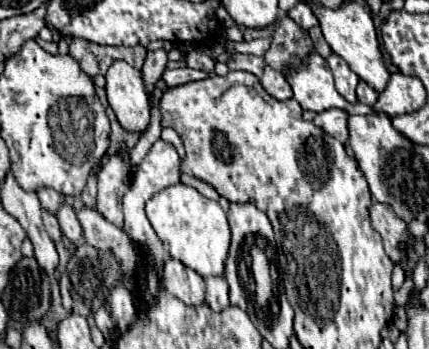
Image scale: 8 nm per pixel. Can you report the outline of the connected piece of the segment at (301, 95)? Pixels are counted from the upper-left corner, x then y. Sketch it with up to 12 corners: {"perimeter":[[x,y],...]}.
{"perimeter":[[317,51],[301,67],[287,67],[293,97],[307,111],[337,107],[371,115],[371,107],[349,103],[333,85],[333,73]]}

